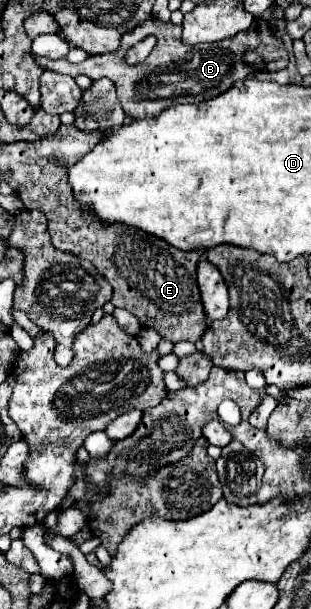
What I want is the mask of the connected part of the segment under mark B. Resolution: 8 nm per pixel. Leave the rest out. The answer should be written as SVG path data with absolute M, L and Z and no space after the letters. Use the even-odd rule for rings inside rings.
M149 17L145 23L141 23L141 27L133 29L133 33L147 33L147 35L151 33L157 37L157 45L151 51L149 59L145 63L139 63L133 67L129 67L123 61L123 55L129 49L129 33L125 33L121 37L121 47L117 51L105 53L105 55L91 55L79 65L71 65L71 63L67 63L67 59L57 59L57 61L43 59L43 57L35 57L35 59L41 67L65 73L69 77L77 77L79 73L83 73L83 75L91 77L93 81L103 79L103 77L111 79L117 87L117 99L119 99L125 115L129 115L133 119L155 117L163 109L167 109L169 105L201 103L201 101L221 95L223 91L233 87L237 81L243 81L249 75L255 75L255 67L247 65L243 61L245 53L249 53L249 51L255 51L257 55L263 57L263 71L267 71L267 73L281 71L289 65L289 53L287 53L283 41L273 35L271 23L265 19L255 19L247 31L243 31L235 37L229 37L221 43L205 43L205 45L195 45L195 47L181 43L181 33L179 33L177 25L173 25L171 21L163 23L157 17Z

